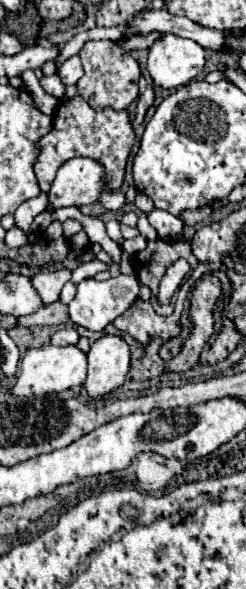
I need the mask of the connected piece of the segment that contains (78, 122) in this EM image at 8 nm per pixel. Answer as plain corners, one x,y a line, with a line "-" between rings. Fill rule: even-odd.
75,96
73,100
63,100
53,116
51,132
39,140
39,156
33,166
39,186
43,192
47,192
55,178
57,168
71,158
83,156
83,158
91,158
91,160
97,160
99,164
103,164
103,168
105,168
103,190
117,192
123,184
125,164
127,164
129,152
133,148
133,142
135,142
135,132
131,128
131,120
125,110
117,112
113,108
105,108
105,110
97,112
97,110
89,108
89,104
81,96

